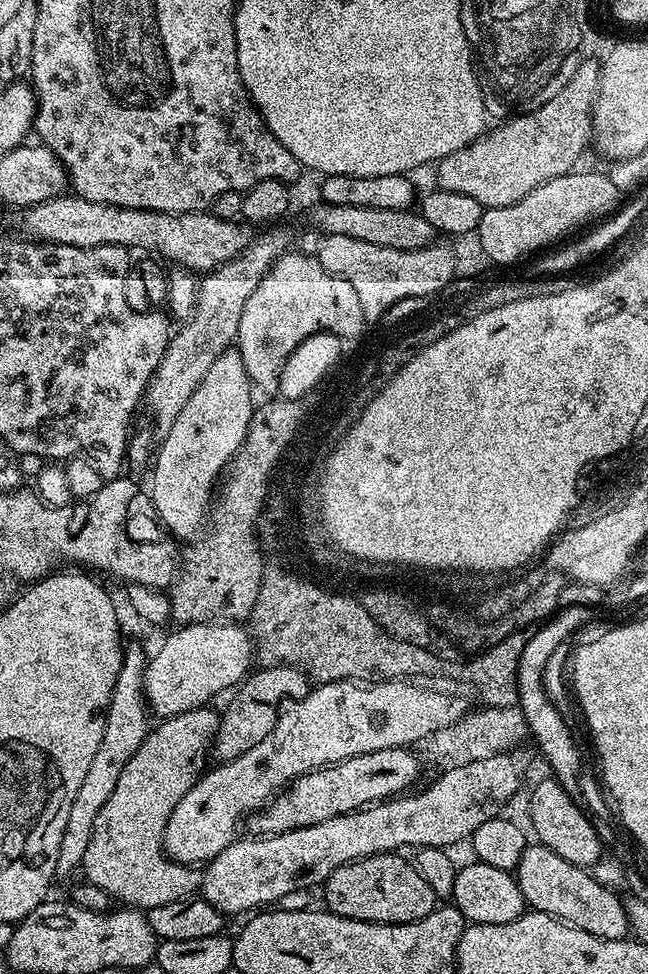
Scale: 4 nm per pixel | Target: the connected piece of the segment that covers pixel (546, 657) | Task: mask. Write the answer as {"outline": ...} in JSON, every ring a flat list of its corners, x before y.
{"outline":[[569,603,561,607,547,622,541,623,535,633,529,635,526,642,526,650,522,650,522,658,518,662,518,705,525,716,523,727,537,740,535,751,541,757,546,755,546,748,558,748,562,742,562,748,573,748,577,744,570,738,570,729,564,721,565,713,556,709,554,701,548,697,548,688,544,685,544,675,548,672,548,663,552,655,587,622,592,616,593,609,583,603]]}

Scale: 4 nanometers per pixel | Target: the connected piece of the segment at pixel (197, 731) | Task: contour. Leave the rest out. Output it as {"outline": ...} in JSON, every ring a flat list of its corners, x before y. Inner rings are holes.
{"outline":[[212,706,191,708,177,716,161,719,160,725,157,728,155,725,149,731,147,740,134,754,134,758,126,762,118,778,118,786,114,786,114,794,110,794,106,806,102,806,94,822,94,834,90,834,90,842,86,846,82,872,88,875,85,876,87,883,102,886,102,890,106,890,113,901,147,910,154,906,166,906,166,902,178,902,193,895,201,887,201,869,171,860,164,850,164,835,174,806,182,802,182,794,186,794,186,790,190,790,190,786,194,786,206,771,204,755,210,752,216,732,220,729,221,713,214,709]]}

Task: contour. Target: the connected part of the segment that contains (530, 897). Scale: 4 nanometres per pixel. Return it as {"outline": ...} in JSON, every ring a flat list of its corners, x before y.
{"outline":[[539,842,529,843,522,854,514,875,522,890,525,905,533,912,548,912,565,924,586,930,598,938,622,940,629,935,628,915,624,900,616,897,604,884,599,884,587,868,566,862,554,850]]}

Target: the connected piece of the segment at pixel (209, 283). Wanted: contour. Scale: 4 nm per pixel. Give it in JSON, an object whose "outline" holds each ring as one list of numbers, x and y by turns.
{"outline":[[269,227,255,237,245,252,239,252,230,262,220,264,203,277,196,292,196,308,190,319,179,325,180,329,171,333,166,354,162,354,162,362,158,362,158,370,152,375,152,381,146,389,146,408,152,411,156,419,157,433,163,434,174,426,178,414,182,414,182,406,190,402,190,394,206,378,206,370,214,363,214,358,227,348,233,347,238,334,238,322,242,322,242,310,246,310,246,301,254,290,258,290,258,282,262,282,265,274,271,270,272,263,293,247,292,236,284,228]]}

